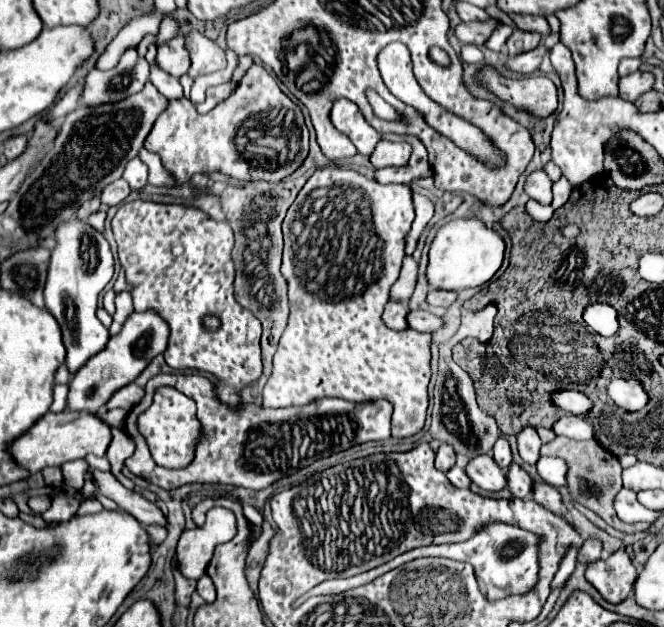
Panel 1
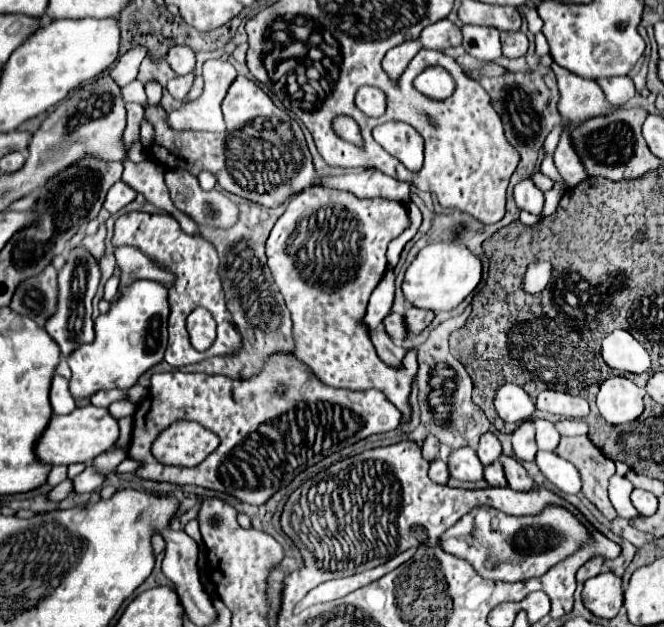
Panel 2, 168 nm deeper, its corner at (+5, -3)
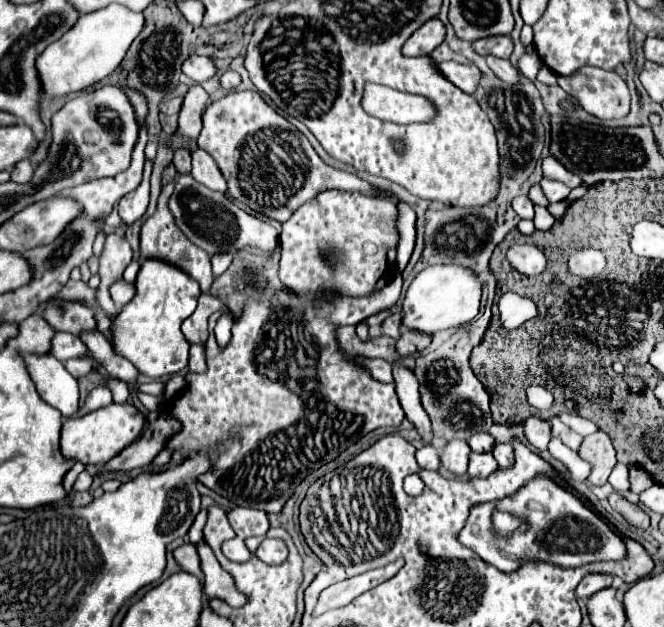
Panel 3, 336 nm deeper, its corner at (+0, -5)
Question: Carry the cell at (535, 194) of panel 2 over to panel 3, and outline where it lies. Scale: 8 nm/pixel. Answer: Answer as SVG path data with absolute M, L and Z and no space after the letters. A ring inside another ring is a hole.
M518 195L512 201L512 207L514 207L514 211L518 213L520 219L534 219L534 205L528 199L528 195Z

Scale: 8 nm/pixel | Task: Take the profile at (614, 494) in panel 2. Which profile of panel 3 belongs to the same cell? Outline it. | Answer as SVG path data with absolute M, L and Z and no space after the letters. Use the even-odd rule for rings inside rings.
M616 463L616 467L614 467L614 471L612 471L612 475L610 475L608 481L612 483L612 487L614 487L616 491L626 491L626 489L630 489L630 483L628 483L628 469L626 469L626 465Z

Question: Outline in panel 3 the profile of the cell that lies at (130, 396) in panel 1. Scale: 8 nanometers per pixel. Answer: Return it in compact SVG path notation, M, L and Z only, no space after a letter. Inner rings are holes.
M94 387L94 389L88 393L88 397L86 397L84 405L80 407L80 411L74 413L72 417L82 417L82 415L92 413L92 411L96 411L96 409L100 409L100 407L106 407L106 405L110 405L110 403L112 403L112 393L110 393L106 387Z

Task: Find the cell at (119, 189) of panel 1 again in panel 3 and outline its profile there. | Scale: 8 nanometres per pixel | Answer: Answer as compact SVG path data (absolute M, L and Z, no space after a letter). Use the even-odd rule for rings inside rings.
M152 161L146 163L144 167L144 179L142 183L126 193L120 203L118 203L118 211L120 211L120 217L126 221L126 225L132 225L134 221L138 221L146 209L148 209L148 197L150 197L150 185L148 185L148 179L150 179L150 173L152 173Z

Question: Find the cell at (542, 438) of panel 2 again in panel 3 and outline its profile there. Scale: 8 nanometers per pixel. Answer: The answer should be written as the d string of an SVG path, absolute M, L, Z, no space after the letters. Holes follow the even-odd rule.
M552 417L550 419L550 425L552 425L552 435L554 437L558 437L558 439L562 439L566 445L570 445L572 449L578 449L580 445L582 445L582 435L578 435L578 433L574 433L570 427L566 427L558 417Z

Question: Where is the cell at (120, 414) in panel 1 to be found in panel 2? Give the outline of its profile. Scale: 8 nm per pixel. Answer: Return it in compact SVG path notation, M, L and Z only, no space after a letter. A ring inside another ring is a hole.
M115 401L111 407L109 407L109 413L115 417L115 419L121 419L121 417L129 417L133 415L135 411L135 405L131 401Z

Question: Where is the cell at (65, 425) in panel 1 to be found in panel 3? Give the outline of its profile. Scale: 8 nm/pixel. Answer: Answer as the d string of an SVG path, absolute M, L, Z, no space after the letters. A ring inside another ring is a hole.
M110 403L94 413L80 419L66 419L62 425L62 455L76 459L84 465L104 465L108 459L118 455L122 449L132 445L146 423L144 413L132 403Z

